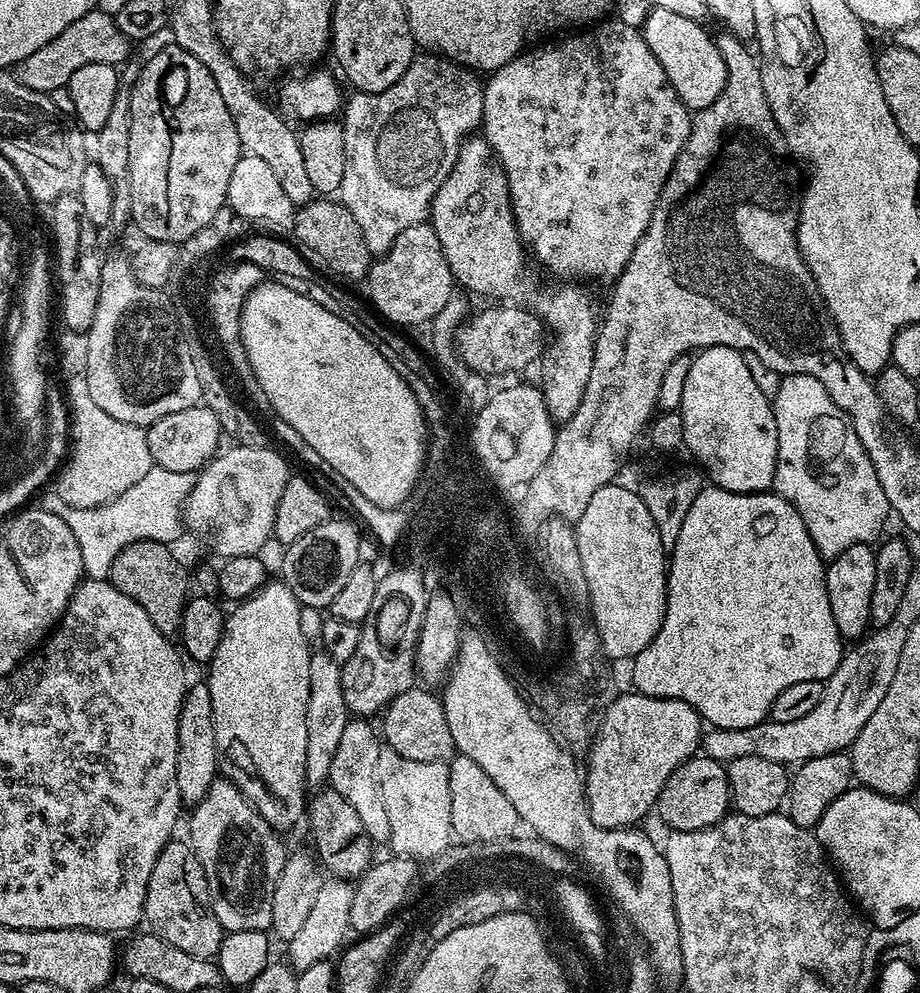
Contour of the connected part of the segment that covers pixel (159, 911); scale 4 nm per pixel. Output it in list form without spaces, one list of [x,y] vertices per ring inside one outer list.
[[[169,840],[162,854],[158,854],[158,862],[154,862],[154,870],[150,870],[144,920],[153,933],[170,942],[170,945],[184,950],[186,954],[211,960],[218,954],[226,933],[212,909],[202,862],[198,862],[191,843],[181,840]]]

